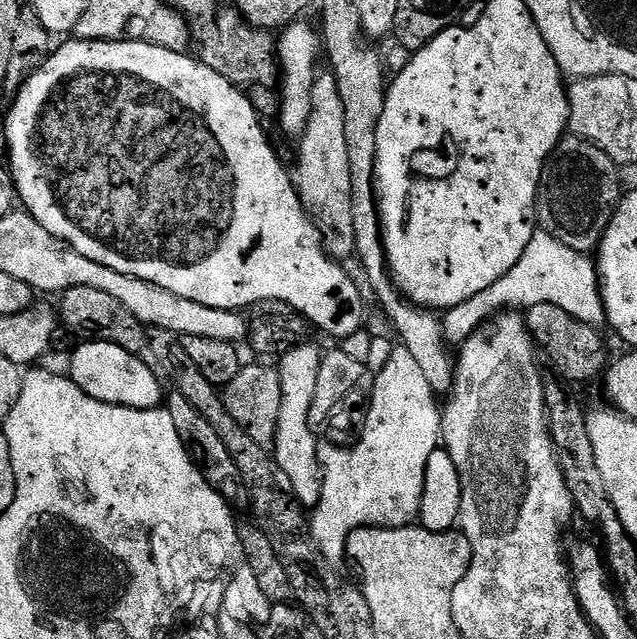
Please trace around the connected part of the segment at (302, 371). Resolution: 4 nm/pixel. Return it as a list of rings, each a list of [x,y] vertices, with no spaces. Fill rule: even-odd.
[[[308,342],[290,348],[278,361],[277,371],[281,378],[281,418],[273,445],[273,455],[279,468],[289,474],[293,481],[295,499],[311,510],[321,498],[323,490],[323,468],[319,464],[320,441],[315,440],[316,429],[309,426],[309,406],[313,402],[313,390],[317,390],[317,370],[321,370],[323,352]]]

